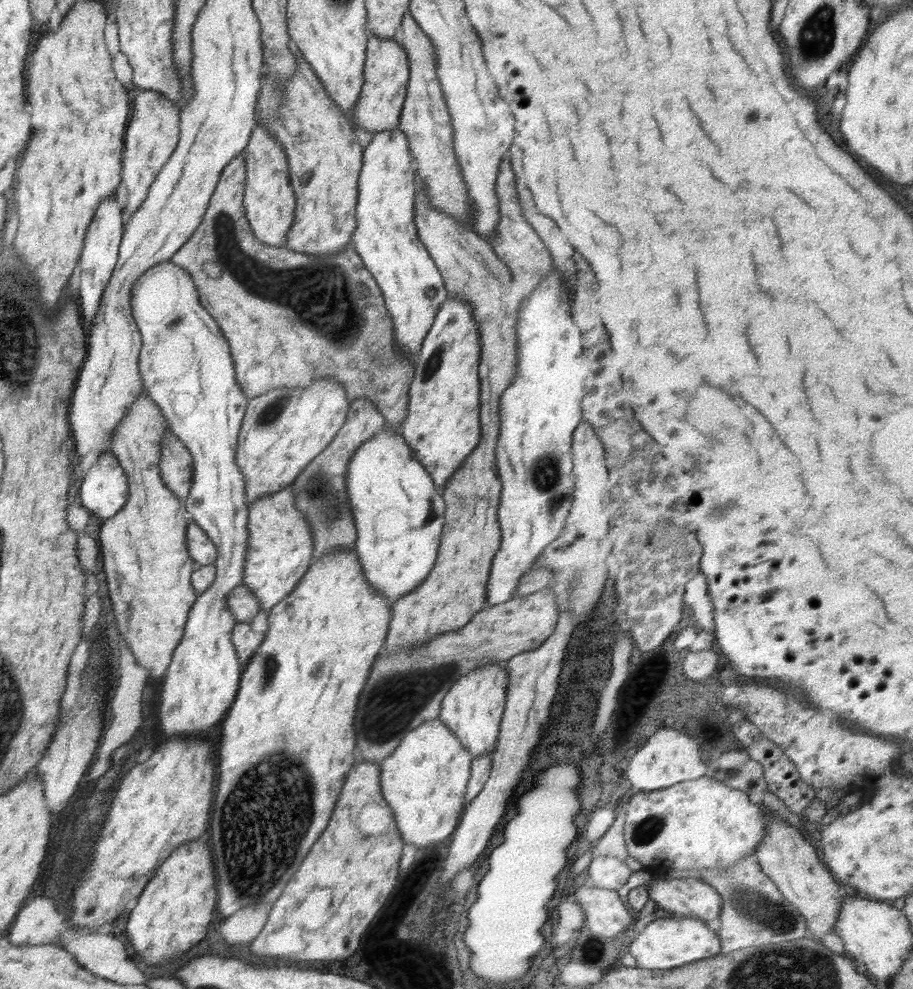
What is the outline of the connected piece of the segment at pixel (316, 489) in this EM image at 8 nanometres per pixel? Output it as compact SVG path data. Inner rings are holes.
M369 398L354 400L350 403L350 410L346 415L344 425L334 440L294 479L291 485L292 498L294 498L296 510L300 510L304 520L308 522L310 534L314 540L314 552L310 565L338 550L355 548L357 530L348 500L346 470L356 450L378 434L378 431L383 429L383 425L384 416L378 412L378 408Z

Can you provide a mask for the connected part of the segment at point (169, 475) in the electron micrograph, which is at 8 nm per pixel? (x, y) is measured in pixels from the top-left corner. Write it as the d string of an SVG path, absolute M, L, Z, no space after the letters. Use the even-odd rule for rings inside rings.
M165 430L159 446L160 476L167 490L184 500L192 487L193 459L185 446Z

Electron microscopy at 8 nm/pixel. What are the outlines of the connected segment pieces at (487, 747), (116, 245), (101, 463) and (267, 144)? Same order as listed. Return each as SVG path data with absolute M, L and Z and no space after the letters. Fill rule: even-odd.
M506 661L490 662L478 666L476 670L455 681L442 699L439 718L442 724L446 724L456 738L459 738L472 759L483 756L486 752L493 753L496 748L501 718L506 706L506 687L508 687Z
M119 194L106 198L102 201L102 210L98 210L98 222L94 226L89 226L86 237L85 249L82 250L82 262L80 262L80 282L78 282L78 296L82 306L82 314L86 316L86 322L92 324L96 318L98 306L102 302L102 294L113 276L117 261L120 260L121 242L124 240L125 222L122 207L122 200Z
M114 454L96 458L80 486L80 502L104 521L120 513L129 500L128 473Z
M257 119L244 153L246 153L246 188L243 205L246 218L258 242L282 248L288 230L294 225L296 210L296 197L289 178L288 158L284 154L284 148Z

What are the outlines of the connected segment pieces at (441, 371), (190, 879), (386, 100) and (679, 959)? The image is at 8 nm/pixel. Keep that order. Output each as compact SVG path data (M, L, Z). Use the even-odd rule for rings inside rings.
M454 296L438 309L416 356L407 416L399 433L441 491L481 442L480 347L480 332L472 308Z
M206 836L178 846L154 872L144 892L139 894L136 907L130 912L126 926L128 940L136 956L148 966L164 968L182 958L206 936L214 910L217 912L214 868L204 838Z
M370 34L364 64L364 86L360 90L357 106L349 120L353 128L364 128L371 134L398 128L400 111L406 96L409 79L409 62L402 45L392 39L380 39Z
M681 916L676 919L664 918L650 922L646 930L642 930L631 944L632 948L628 950L636 959L636 966L648 970L678 969L688 962L710 958L721 952L720 938L705 922Z

